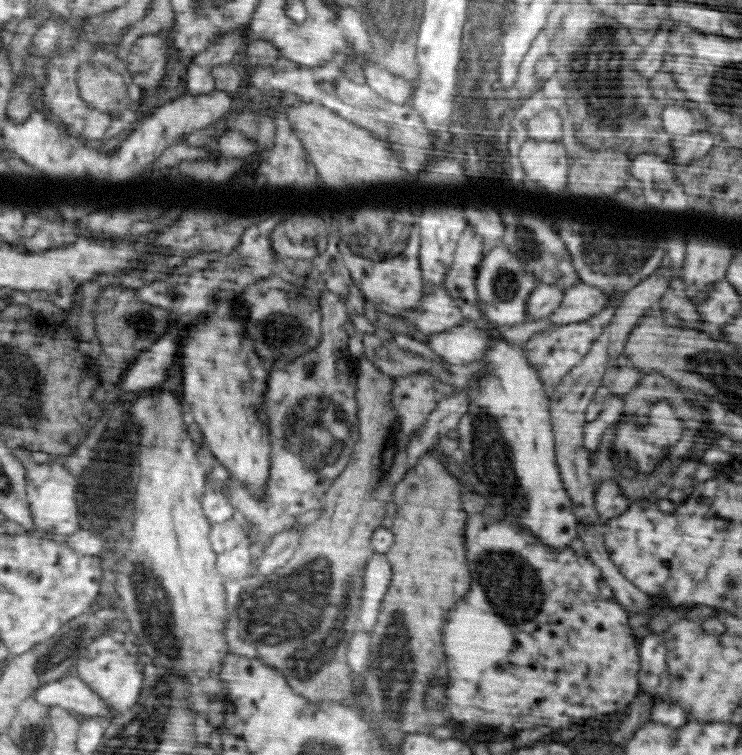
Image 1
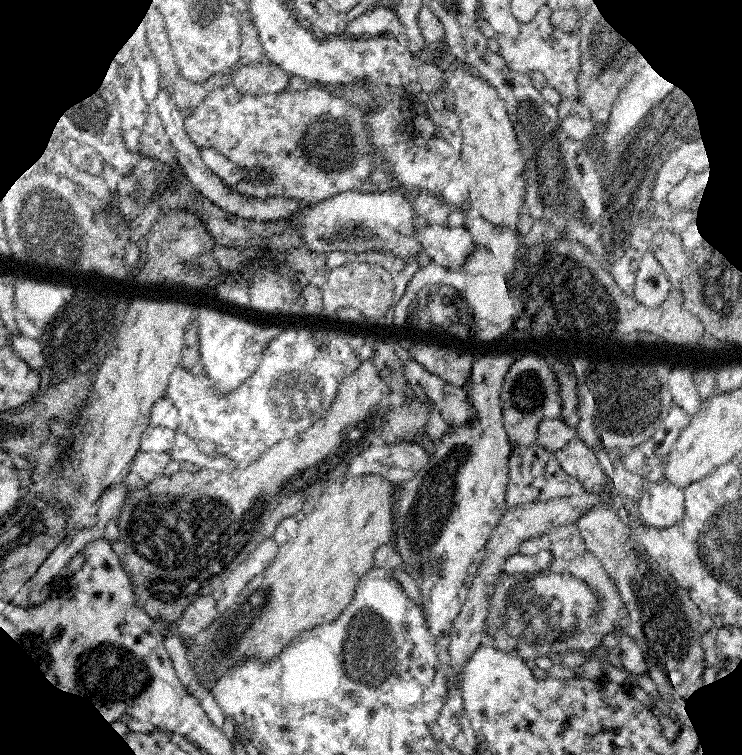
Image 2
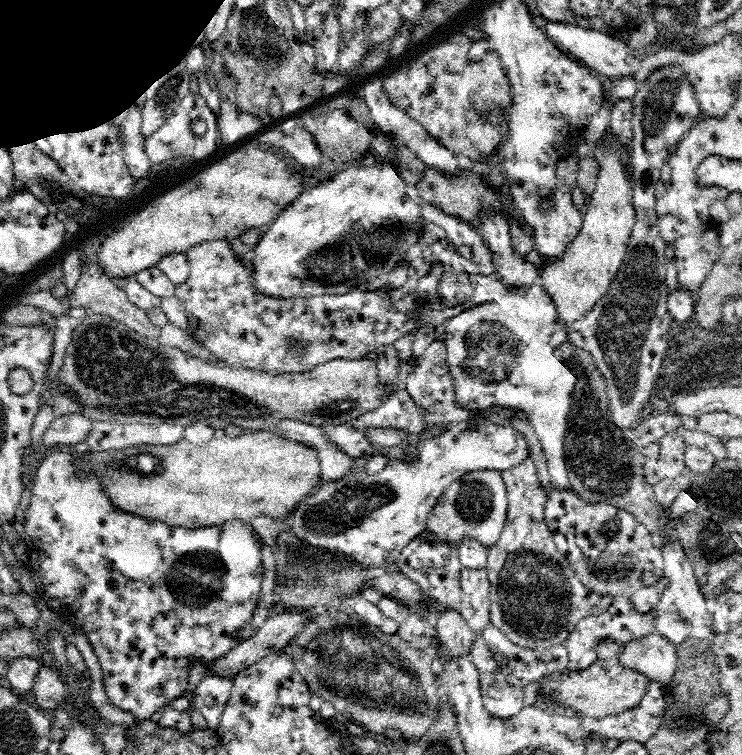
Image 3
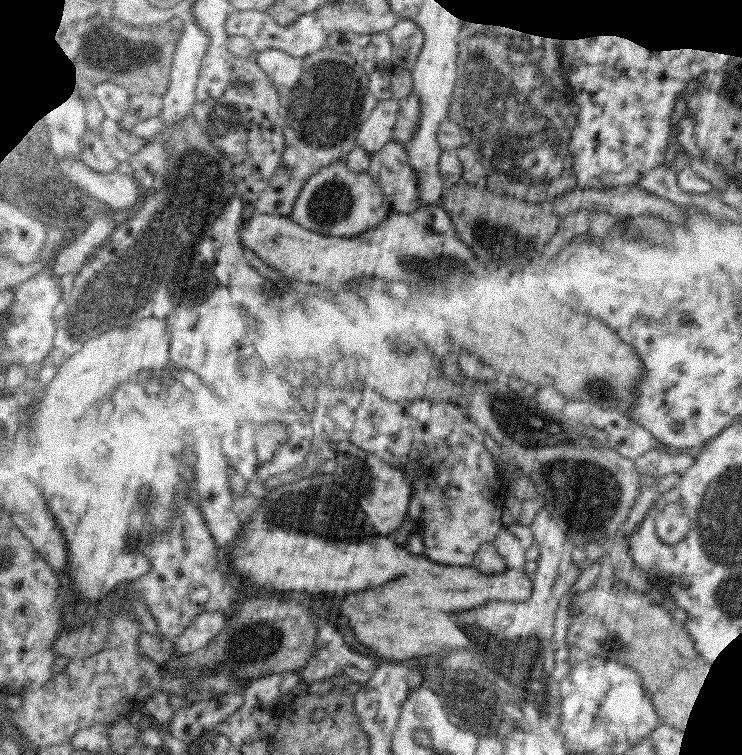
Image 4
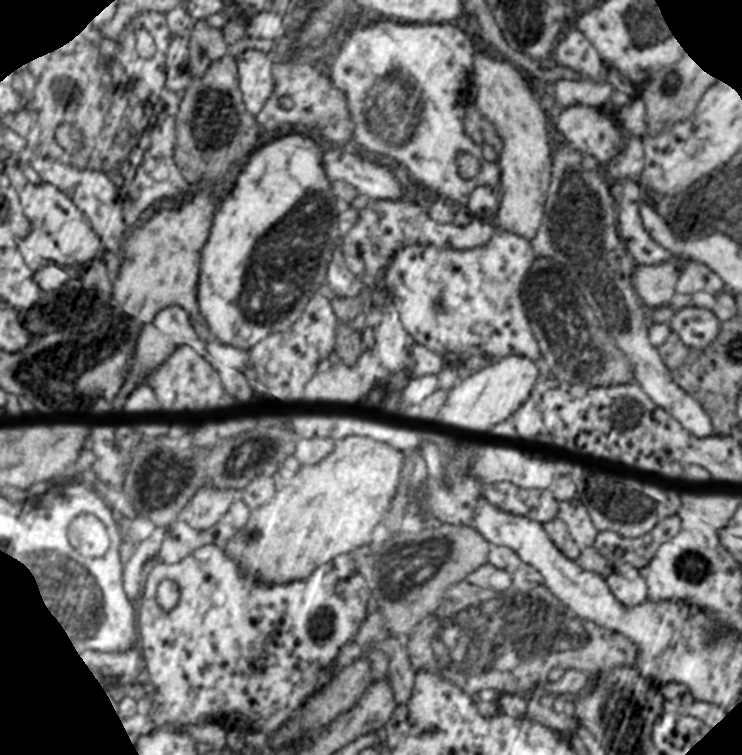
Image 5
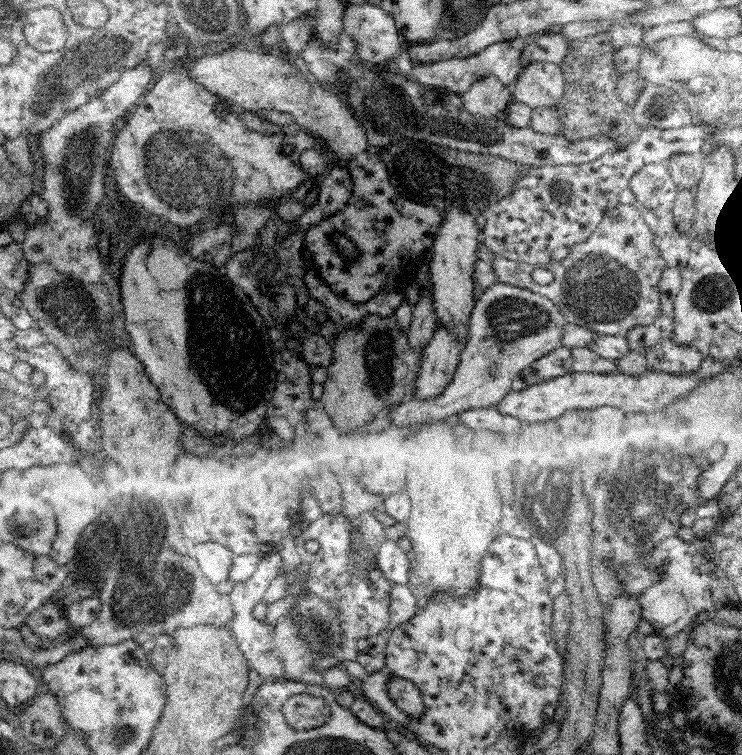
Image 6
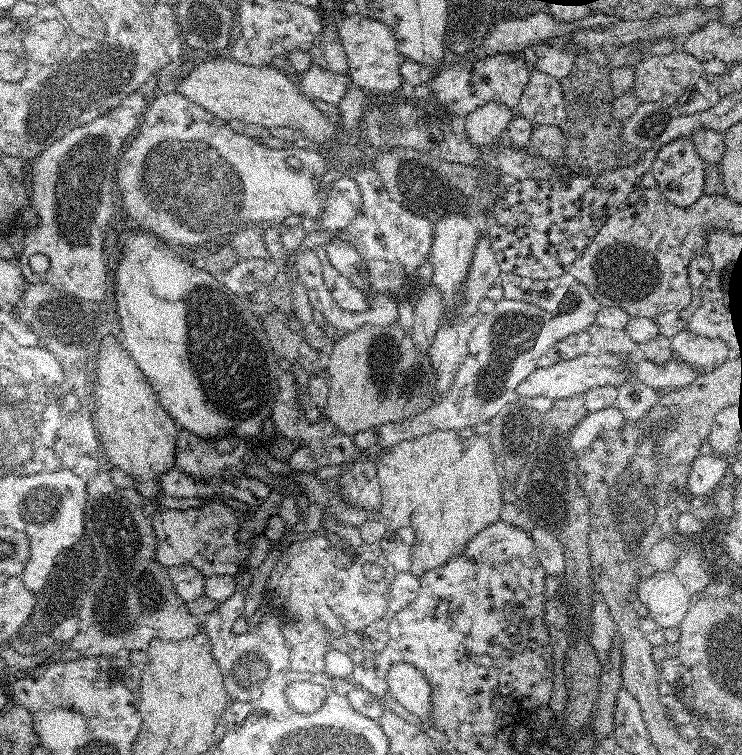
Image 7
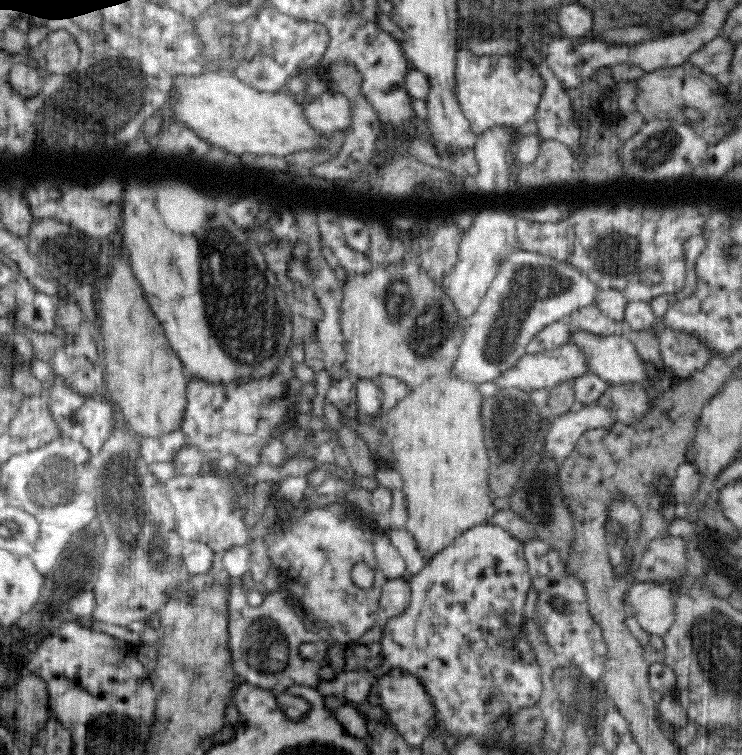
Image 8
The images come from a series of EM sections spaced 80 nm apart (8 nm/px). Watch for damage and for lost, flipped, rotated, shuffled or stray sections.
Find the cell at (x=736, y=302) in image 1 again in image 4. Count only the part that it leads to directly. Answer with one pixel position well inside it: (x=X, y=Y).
(x=408, y=38)

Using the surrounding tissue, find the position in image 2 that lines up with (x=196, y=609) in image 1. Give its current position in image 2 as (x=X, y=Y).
(x=95, y=481)

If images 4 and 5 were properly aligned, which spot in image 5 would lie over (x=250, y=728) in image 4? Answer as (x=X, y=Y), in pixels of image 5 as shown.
(x=145, y=75)

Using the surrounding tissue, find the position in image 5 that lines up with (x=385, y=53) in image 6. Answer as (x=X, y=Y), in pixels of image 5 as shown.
(x=613, y=179)

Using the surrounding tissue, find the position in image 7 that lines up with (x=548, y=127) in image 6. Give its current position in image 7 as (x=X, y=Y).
(x=549, y=141)

